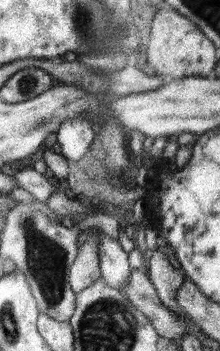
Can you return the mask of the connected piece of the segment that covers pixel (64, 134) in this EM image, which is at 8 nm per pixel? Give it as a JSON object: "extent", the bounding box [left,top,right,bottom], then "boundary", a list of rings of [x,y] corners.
{"extent":[54,115,95,161],"boundary":[[[83,115],[66,118],[54,134],[60,145],[60,154],[72,161],[78,161],[90,149],[95,131]]]}

